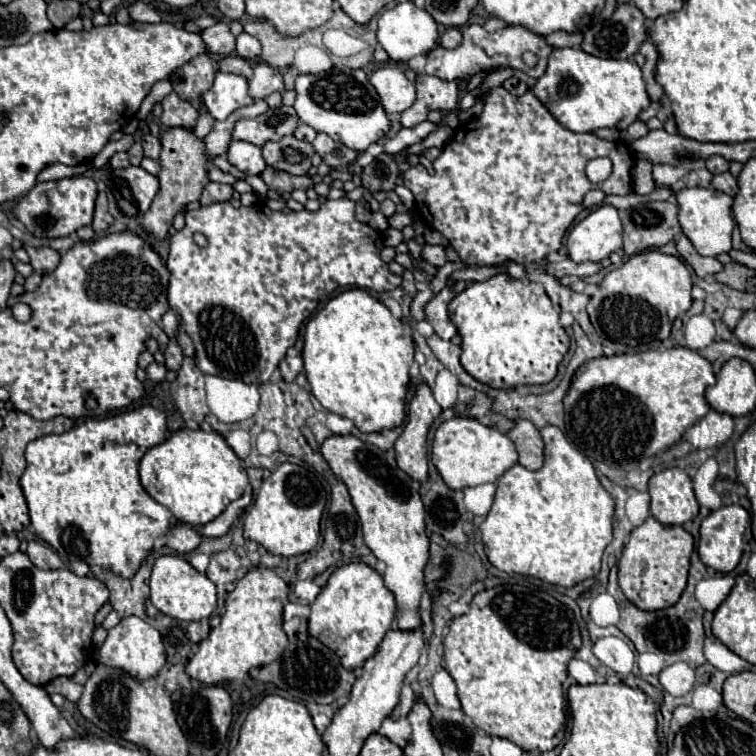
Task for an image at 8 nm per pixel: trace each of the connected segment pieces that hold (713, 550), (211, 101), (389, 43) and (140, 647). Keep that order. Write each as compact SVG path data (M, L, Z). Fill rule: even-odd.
M741 505L713 511L701 523L699 559L719 573L731 573L743 555L743 533L749 526L750 514Z
M217 73L211 89L203 93L203 99L209 113L219 121L227 119L239 107L253 103L251 95L247 93L247 81L229 73Z
M413 1L397 3L393 9L383 11L379 17L377 41L393 61L409 61L415 55L425 55L437 47L437 39L439 39L439 29L435 19L431 17L429 11L415 7Z
M131 615L131 617L121 619L115 627L109 629L105 643L97 649L97 657L101 663L123 669L137 679L149 679L149 677L155 677L159 673L159 669L165 665L165 647L161 643L161 635L155 627L151 627L147 621Z

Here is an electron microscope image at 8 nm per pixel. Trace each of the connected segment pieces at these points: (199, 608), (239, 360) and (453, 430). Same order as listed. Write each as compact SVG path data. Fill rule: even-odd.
M163 555L155 561L151 571L151 603L165 615L181 621L201 621L209 617L217 605L215 583L211 583L203 573L193 569L179 555Z
M343 197L337 201L327 201L321 205L321 209L317 213L311 211L271 211L265 205L251 205L251 207L239 207L235 209L231 203L213 203L207 207L199 207L195 211L187 211L185 213L185 227L181 231L177 231L175 235L171 235L171 247L169 247L169 257L167 257L167 269L171 273L169 277L169 287L167 287L167 301L169 307L179 315L179 323L183 327L183 331L193 339L195 345L195 363L197 367L203 371L203 375L223 375L225 379L243 379L243 383L267 383L269 377L273 375L273 371L277 369L279 361L285 357L287 349L295 345L297 335L299 335L299 327L301 323L313 313L313 309L317 307L321 297L329 297L337 287L361 287L361 289L371 289L371 291L391 291L395 287L399 287L401 277L393 275L387 267L387 263L381 261L379 251L383 247L381 239L373 239L373 237L365 237L361 231L361 223L357 223L355 219L355 201ZM193 233L203 233L207 237L207 247L197 247L193 241Z
M453 417L441 423L435 431L431 461L447 487L459 491L465 487L497 481L509 467L517 463L517 451L513 441L495 427L485 427L469 417Z

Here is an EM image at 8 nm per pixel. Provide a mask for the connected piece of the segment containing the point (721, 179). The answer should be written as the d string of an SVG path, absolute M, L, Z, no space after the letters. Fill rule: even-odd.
M725 171L725 173L721 173L721 175L715 175L713 181L711 181L711 185L713 185L717 191L727 193L729 197L735 197L735 195L737 195L737 181L735 181L735 177L733 177L729 171Z

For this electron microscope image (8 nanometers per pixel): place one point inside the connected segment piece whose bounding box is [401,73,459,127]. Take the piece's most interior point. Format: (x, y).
(433, 94)

